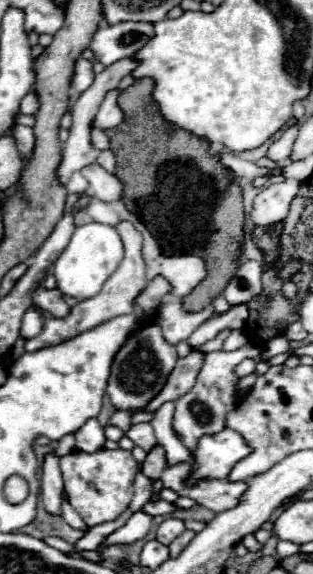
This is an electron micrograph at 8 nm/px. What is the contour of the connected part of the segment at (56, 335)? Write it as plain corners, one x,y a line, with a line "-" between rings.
120,220
116,224
116,230
124,240
126,256
124,256
122,264
116,268
116,272
108,278
104,288
96,296
76,302
72,306
68,318
50,318
50,320
46,320
42,332
36,338
26,340
26,350
36,350
36,346
54,346
56,342
64,342
64,338
72,338
72,334
80,334
80,330
90,330
92,326
98,326
100,322
108,322
108,318
116,318
120,314
132,314
134,312
132,302
140,294
140,290
146,286
144,258
142,258
142,234
136,230
136,226
130,220

